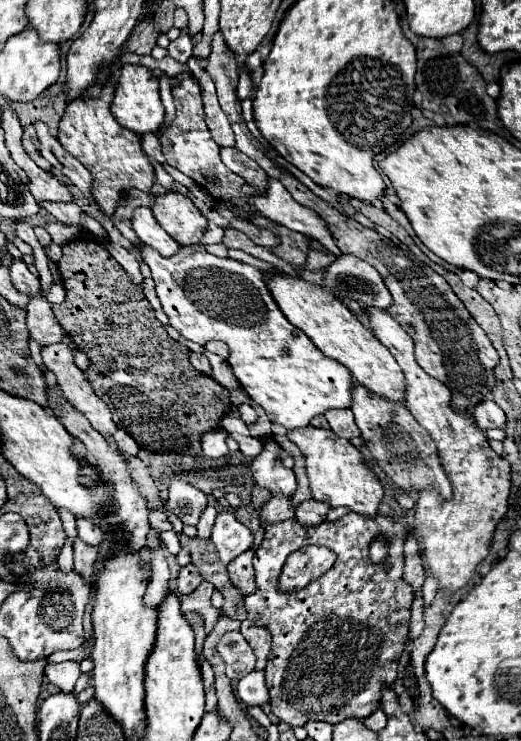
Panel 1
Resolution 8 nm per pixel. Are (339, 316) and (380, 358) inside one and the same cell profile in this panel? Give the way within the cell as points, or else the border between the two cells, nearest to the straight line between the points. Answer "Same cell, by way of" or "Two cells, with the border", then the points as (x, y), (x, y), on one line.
Same cell, by way of (346, 343), (363, 355), (381, 355)

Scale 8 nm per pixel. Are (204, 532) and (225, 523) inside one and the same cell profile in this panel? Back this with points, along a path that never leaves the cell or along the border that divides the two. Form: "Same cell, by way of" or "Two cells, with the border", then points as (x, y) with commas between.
Two cells, with the border (211, 540), (212, 530), (219, 509)

